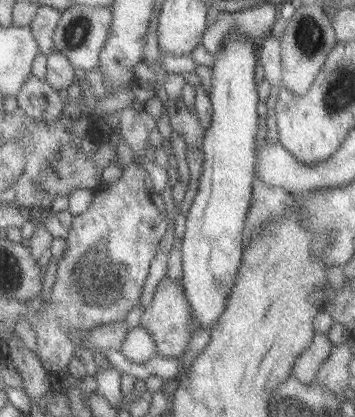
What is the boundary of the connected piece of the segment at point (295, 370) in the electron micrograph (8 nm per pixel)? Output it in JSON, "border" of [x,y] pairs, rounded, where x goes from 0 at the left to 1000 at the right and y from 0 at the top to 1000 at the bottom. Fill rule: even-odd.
{"border":[[[887,799],[870,818],[870,827],[859,830],[820,878],[820,904],[848,921],[882,918],[899,873],[927,851],[935,832],[938,827],[921,815],[918,801]]]}

